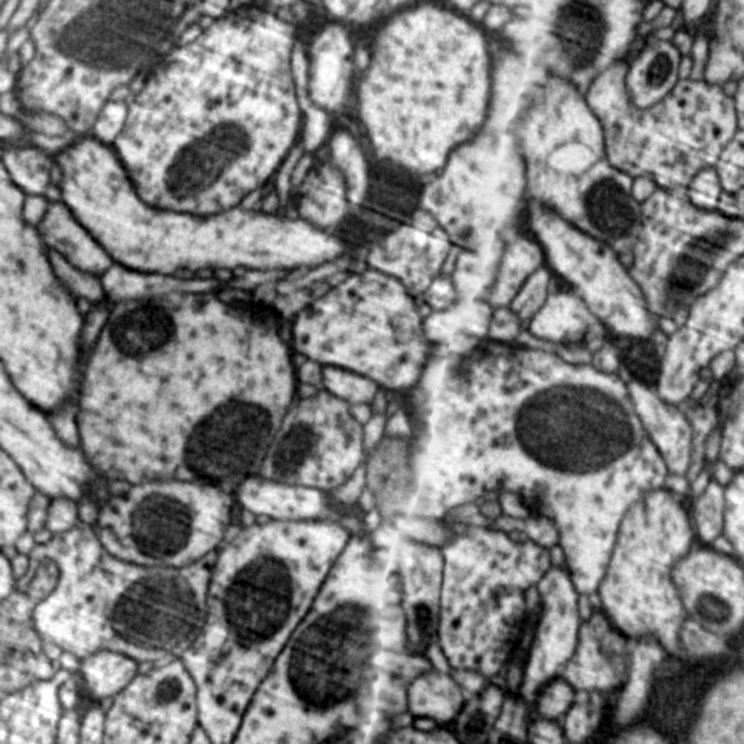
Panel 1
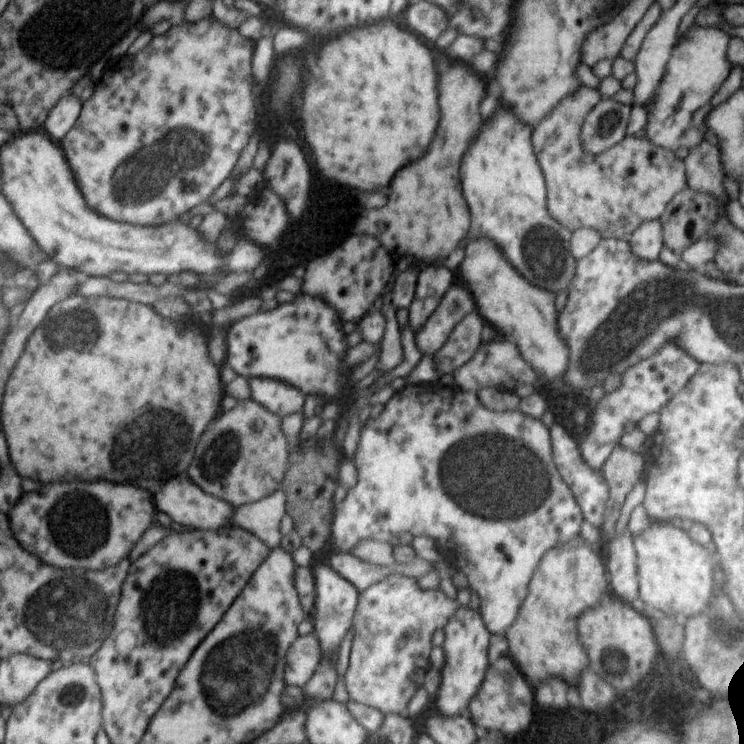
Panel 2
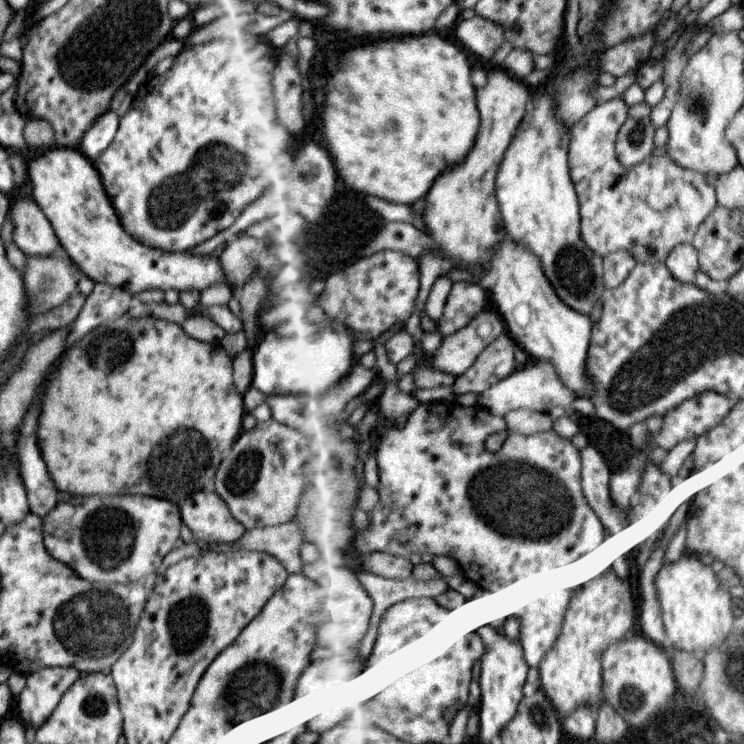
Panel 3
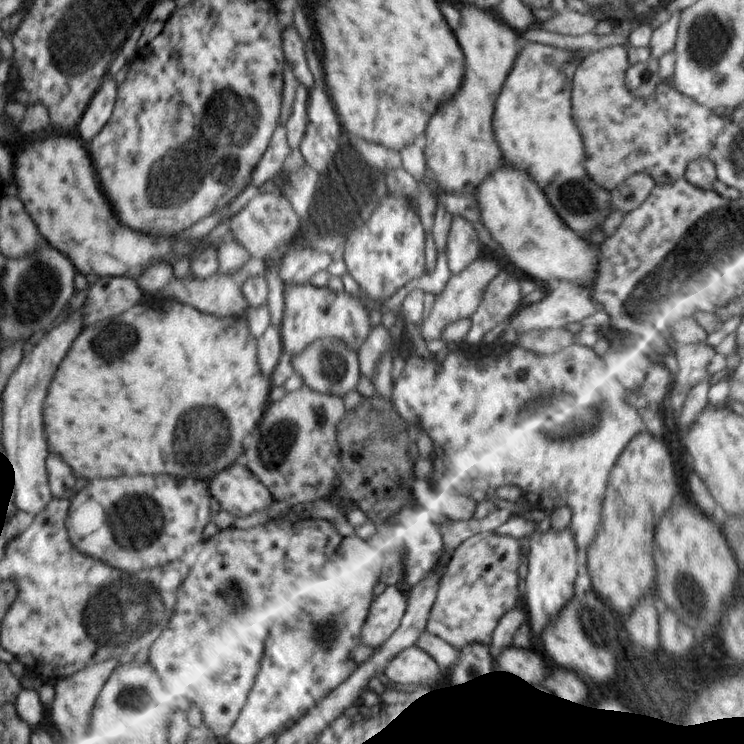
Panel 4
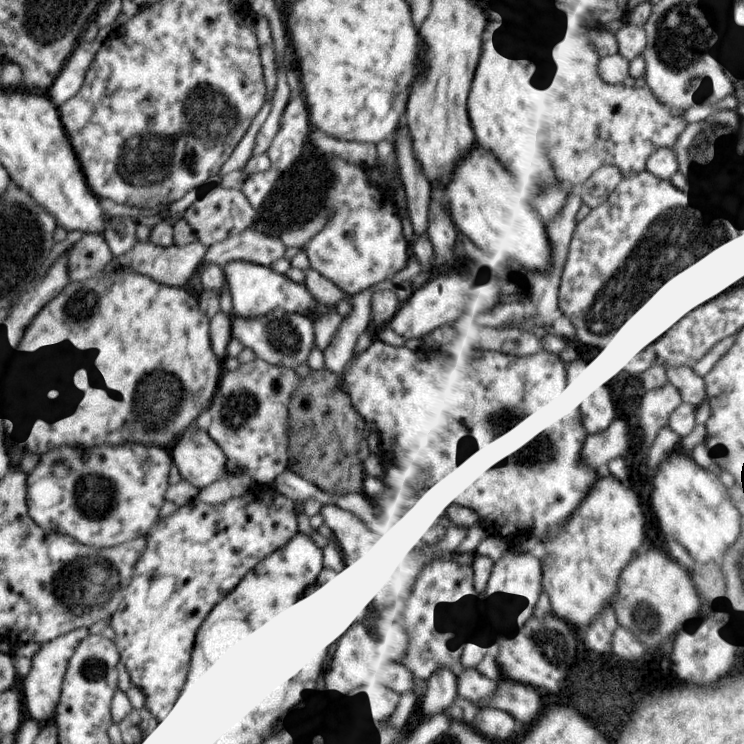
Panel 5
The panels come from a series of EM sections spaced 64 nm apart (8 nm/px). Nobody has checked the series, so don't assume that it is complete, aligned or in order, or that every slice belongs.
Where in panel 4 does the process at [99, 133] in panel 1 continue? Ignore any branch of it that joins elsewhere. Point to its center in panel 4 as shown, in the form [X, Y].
[101, 111]

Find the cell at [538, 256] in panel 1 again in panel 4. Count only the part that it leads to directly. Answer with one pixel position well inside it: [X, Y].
[462, 296]

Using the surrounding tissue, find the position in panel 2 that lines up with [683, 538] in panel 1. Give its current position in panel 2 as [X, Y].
[596, 594]

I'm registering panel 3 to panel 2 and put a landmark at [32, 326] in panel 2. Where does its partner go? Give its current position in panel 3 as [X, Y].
[75, 346]

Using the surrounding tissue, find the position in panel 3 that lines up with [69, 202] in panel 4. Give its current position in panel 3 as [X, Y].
[77, 205]

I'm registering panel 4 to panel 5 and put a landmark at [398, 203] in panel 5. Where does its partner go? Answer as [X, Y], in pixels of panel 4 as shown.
[420, 203]

